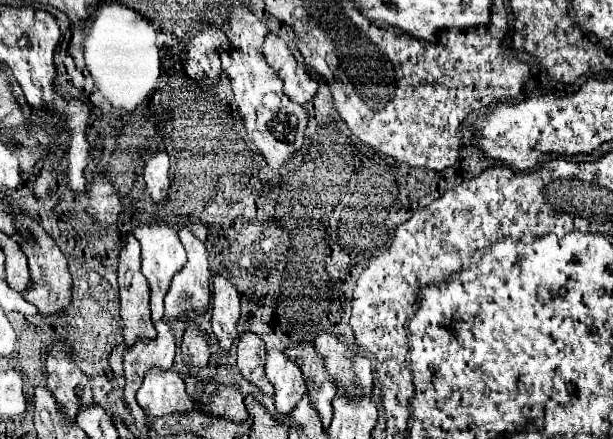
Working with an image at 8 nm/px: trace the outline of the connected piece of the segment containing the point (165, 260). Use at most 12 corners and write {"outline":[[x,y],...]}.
{"outline":[[138,226],[152,320],[164,314],[170,280],[186,262],[170,226]]}

